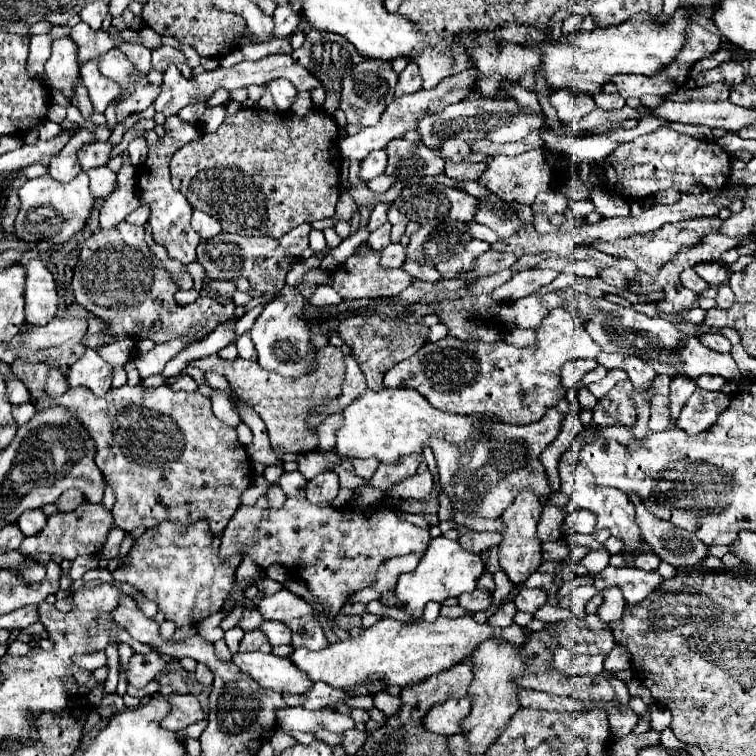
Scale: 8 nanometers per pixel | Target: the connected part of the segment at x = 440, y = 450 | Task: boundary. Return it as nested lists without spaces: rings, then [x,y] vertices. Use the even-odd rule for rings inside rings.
[[[554,407],[546,411],[546,415],[530,425],[508,425],[508,423],[488,423],[482,425],[482,437],[474,447],[468,449],[468,463],[462,463],[462,451],[454,443],[446,443],[440,439],[430,441],[430,447],[438,461],[440,483],[460,511],[478,515],[478,517],[500,517],[502,511],[514,501],[516,493],[522,489],[532,489],[538,497],[550,495],[550,485],[546,479],[544,465],[540,461],[540,453],[556,439],[562,429],[562,419]]]

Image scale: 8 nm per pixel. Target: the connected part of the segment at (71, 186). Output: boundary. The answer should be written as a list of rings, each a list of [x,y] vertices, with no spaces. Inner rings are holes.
[[[80,173],[68,183],[60,183],[52,179],[50,175],[42,175],[36,179],[28,179],[20,191],[20,213],[14,223],[14,233],[18,239],[22,239],[26,245],[38,245],[40,241],[52,241],[52,243],[64,243],[74,233],[82,229],[86,223],[90,209],[94,205],[94,197],[88,189],[88,175]]]

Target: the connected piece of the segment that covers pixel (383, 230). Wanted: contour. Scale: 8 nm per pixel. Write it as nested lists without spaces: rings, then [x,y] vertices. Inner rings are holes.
[[[384,223],[382,227],[378,227],[376,231],[370,233],[370,245],[376,249],[376,251],[382,251],[388,243],[390,243],[390,223]]]

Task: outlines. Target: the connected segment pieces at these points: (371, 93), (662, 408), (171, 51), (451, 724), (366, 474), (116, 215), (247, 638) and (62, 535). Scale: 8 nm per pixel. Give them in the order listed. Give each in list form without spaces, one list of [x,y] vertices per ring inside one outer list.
[[[366,59],[364,63],[354,65],[350,75],[342,79],[342,97],[340,97],[340,109],[346,113],[348,123],[362,127],[378,123],[382,111],[388,107],[388,103],[394,97],[396,81],[398,75],[392,71],[392,65],[380,59]]]
[[[656,395],[656,399],[652,401],[652,415],[650,415],[650,431],[660,433],[664,429],[668,429],[670,423],[670,411],[668,411],[668,397]]]
[[[162,45],[162,47],[158,47],[158,49],[152,51],[152,67],[154,67],[154,69],[164,71],[168,63],[176,65],[176,67],[182,71],[184,77],[188,77],[188,79],[192,77],[192,69],[188,67],[188,63],[186,63],[186,59],[184,59],[184,53],[182,53],[180,49],[170,47],[170,45]]]
[[[462,697],[462,699],[448,699],[442,705],[436,705],[424,719],[426,729],[432,733],[440,735],[456,735],[462,733],[462,719],[470,715],[472,709],[472,697]]]
[[[370,457],[370,459],[352,459],[352,465],[354,465],[356,475],[368,481],[368,479],[374,475],[374,471],[378,469],[378,465],[380,465],[380,463],[378,463],[378,459]]]
[[[126,159],[122,169],[118,171],[118,191],[108,195],[100,209],[100,227],[110,229],[126,219],[138,207],[138,191],[136,191],[136,167]]]
[[[256,629],[256,631],[248,631],[240,643],[240,651],[262,651],[262,653],[270,653],[272,645],[268,643],[266,635]]]
[[[82,503],[70,513],[56,513],[48,519],[44,531],[40,531],[34,537],[26,537],[22,545],[18,547],[18,553],[24,557],[38,557],[42,553],[48,555],[60,555],[62,559],[76,559],[78,555],[98,555],[106,543],[108,529],[114,525],[112,513],[106,511],[102,505],[92,505],[92,503]]]

